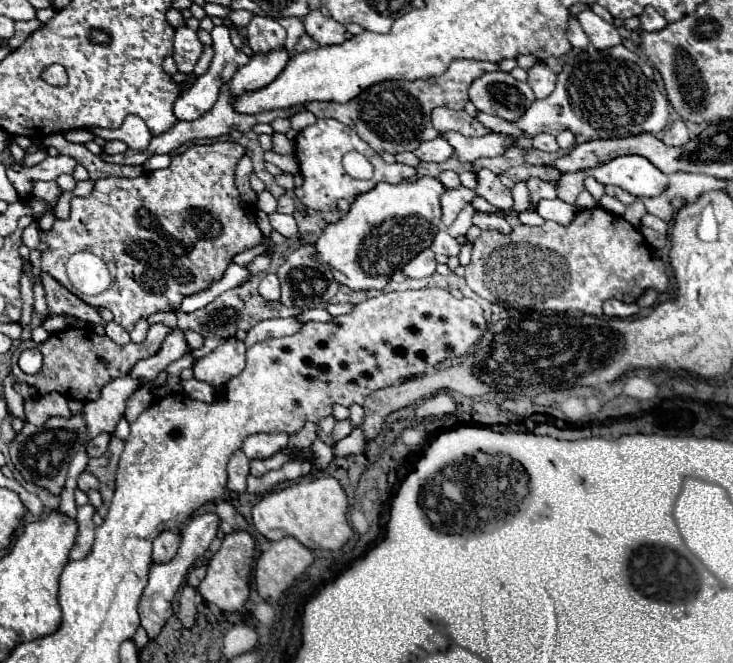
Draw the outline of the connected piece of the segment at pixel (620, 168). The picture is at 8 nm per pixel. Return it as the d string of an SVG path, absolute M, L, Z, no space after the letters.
M618 156L594 170L590 174L596 178L596 182L608 186L618 186L624 192L638 196L638 198L650 198L660 196L668 186L668 176L654 168L650 160L642 156Z

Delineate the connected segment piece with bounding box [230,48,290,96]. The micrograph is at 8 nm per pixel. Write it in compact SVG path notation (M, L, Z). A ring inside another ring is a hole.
M274 50L268 54L254 54L246 66L240 66L230 80L230 92L232 96L242 96L246 92L260 90L276 80L276 76L284 70L290 56L288 52Z

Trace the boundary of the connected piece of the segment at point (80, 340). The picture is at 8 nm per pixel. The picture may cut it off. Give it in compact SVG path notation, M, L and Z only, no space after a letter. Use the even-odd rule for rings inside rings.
M152 324L146 340L142 344L130 342L126 346L120 346L120 344L112 342L108 336L98 336L90 328L68 328L68 330L50 334L50 338L42 344L36 344L34 340L24 340L12 354L12 374L14 374L16 382L28 382L28 384L36 386L40 394L48 394L48 392L56 390L62 396L66 396L68 400L90 402L100 396L100 390L108 382L122 378L122 376L128 376L138 360L154 356L170 332L172 332L172 328L168 328L164 324ZM28 348L38 348L44 356L42 370L32 376L24 374L18 368L18 356Z

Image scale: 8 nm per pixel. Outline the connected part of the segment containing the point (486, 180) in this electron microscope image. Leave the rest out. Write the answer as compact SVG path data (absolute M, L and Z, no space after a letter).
M480 170L478 172L478 186L476 186L476 196L484 198L486 202L490 202L496 208L508 210L512 208L514 200L510 190L500 182L500 178L490 172L490 170Z

